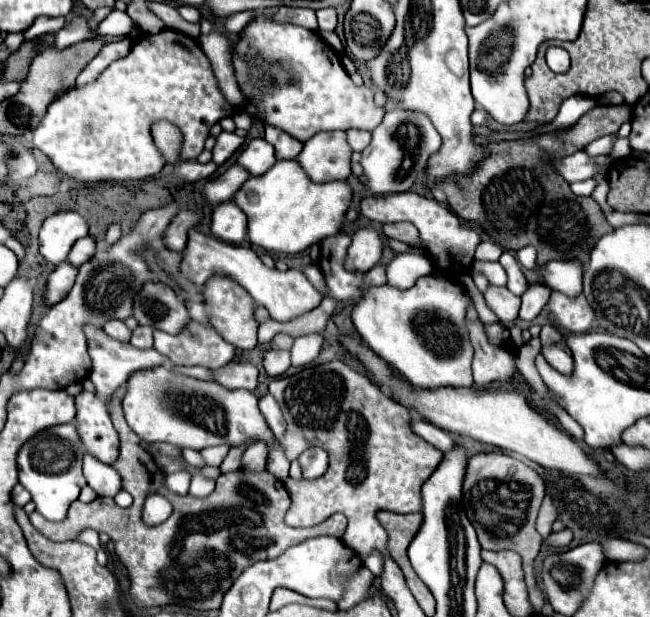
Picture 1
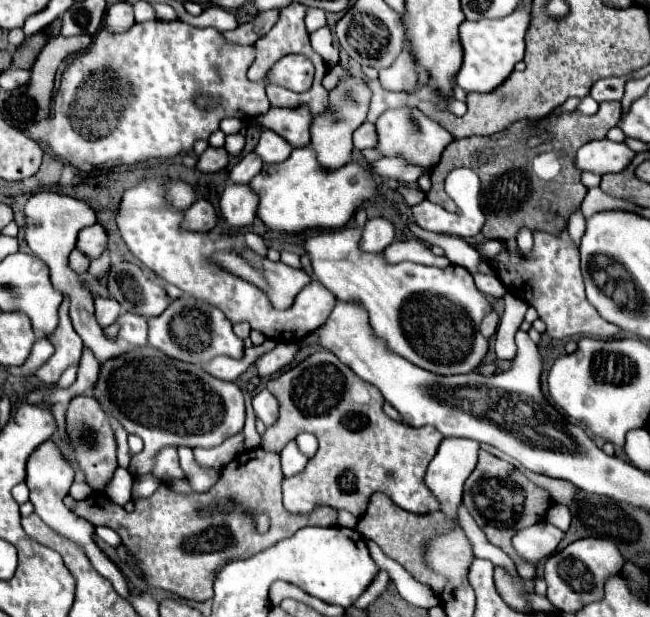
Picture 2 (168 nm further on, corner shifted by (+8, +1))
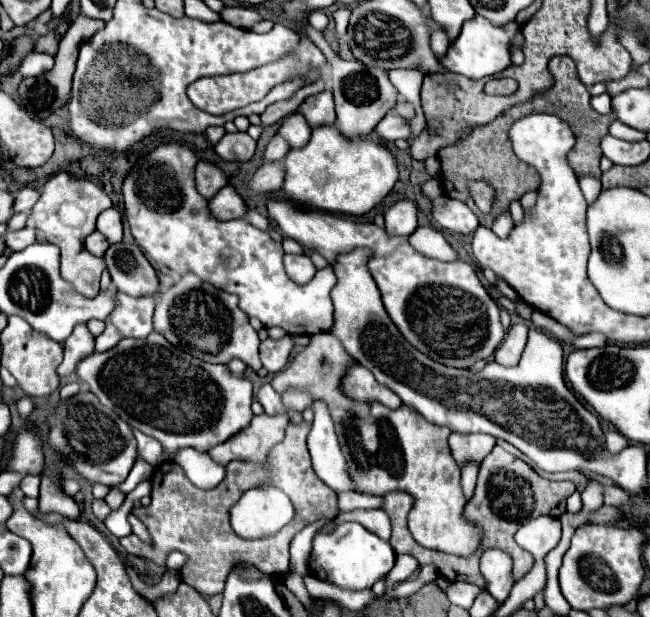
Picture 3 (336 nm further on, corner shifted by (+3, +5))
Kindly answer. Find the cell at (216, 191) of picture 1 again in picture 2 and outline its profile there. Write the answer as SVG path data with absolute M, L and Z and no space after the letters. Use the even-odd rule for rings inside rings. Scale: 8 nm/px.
M247 154L243 156L231 170L229 170L229 176L227 176L227 182L231 184L247 184L257 172L261 172L261 158L257 154Z

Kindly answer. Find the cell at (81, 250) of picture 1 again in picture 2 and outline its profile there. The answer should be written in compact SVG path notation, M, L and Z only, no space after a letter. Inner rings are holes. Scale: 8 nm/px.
M99 224L83 228L77 236L77 250L83 252L91 260L101 256L101 252L105 250L105 244L107 244L107 236L105 236L103 226Z

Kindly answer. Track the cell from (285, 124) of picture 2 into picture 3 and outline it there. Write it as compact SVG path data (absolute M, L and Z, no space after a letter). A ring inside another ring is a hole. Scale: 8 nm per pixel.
M324 90L324 92L318 92L314 96L308 96L298 112L302 112L308 120L310 126L318 128L318 126L324 126L324 124L334 124L336 120L336 106L334 106L334 96L332 96L332 90Z

